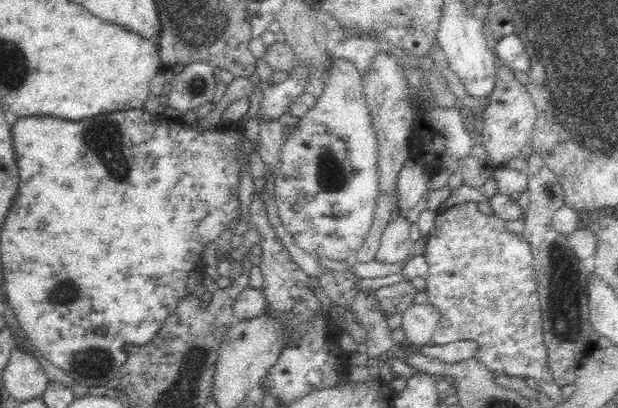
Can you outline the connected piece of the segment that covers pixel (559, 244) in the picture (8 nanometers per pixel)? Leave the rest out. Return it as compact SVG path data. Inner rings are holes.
M536 152L528 160L526 173L530 203L522 235L530 244L534 259L547 362L554 381L562 388L575 382L577 371L585 364L585 359L599 347L597 341L601 335L589 320L587 285L590 273L572 251L567 235L558 233L552 223L553 213L565 206L563 189Z

